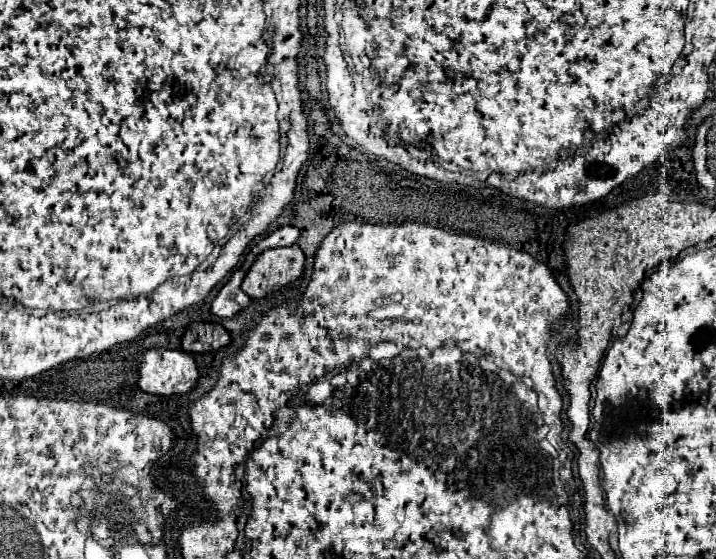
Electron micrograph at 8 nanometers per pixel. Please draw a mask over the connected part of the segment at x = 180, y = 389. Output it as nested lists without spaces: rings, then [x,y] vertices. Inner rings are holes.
[[[154,348],[140,356],[138,386],[144,392],[160,396],[188,394],[198,380],[200,374],[188,352]]]

